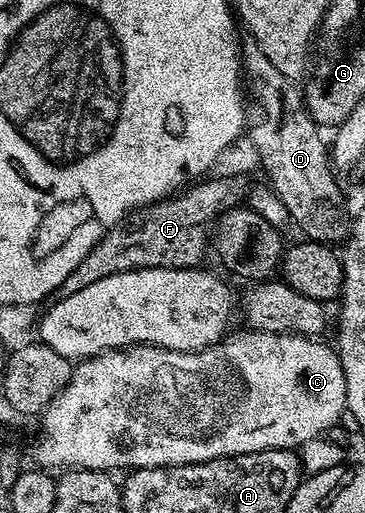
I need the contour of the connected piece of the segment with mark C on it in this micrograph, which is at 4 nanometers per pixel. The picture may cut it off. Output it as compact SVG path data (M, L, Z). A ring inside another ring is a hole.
M245 331L227 336L213 345L211 349L202 349L198 353L185 353L161 349L155 345L127 345L124 349L110 349L99 357L88 357L79 361L71 368L68 383L52 399L47 409L40 414L42 420L42 434L38 437L38 446L34 449L34 457L39 466L47 470L61 470L63 467L70 469L100 469L115 471L114 469L164 469L171 465L191 465L201 461L211 461L221 457L235 457L256 451L269 449L297 450L304 443L312 439L329 434L330 428L341 419L342 413L347 412L346 384L344 371L338 358L337 348L333 344L325 345L325 340L317 337L305 337L299 333L259 333Z

